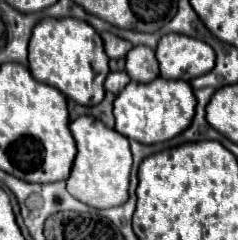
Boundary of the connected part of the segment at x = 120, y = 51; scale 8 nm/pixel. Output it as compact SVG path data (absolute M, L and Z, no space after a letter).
M102 33L100 37L104 41L104 51L106 51L106 55L110 59L122 59L132 49L132 45L128 41L124 41L124 39L120 39L120 37L112 35L112 33Z

